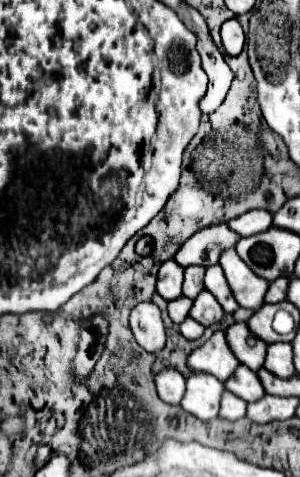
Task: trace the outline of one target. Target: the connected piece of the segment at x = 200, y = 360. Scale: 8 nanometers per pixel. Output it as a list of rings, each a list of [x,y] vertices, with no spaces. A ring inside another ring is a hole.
[[[225,330],[213,332],[213,336],[203,346],[193,350],[189,356],[189,366],[195,372],[207,372],[225,382],[239,366],[237,358],[233,358],[233,352],[229,350]]]

